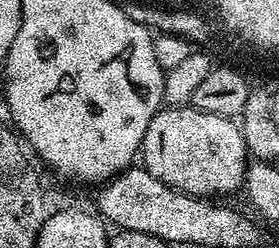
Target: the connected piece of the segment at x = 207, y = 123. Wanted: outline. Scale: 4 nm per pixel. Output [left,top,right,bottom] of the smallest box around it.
[140,106,248,198]

